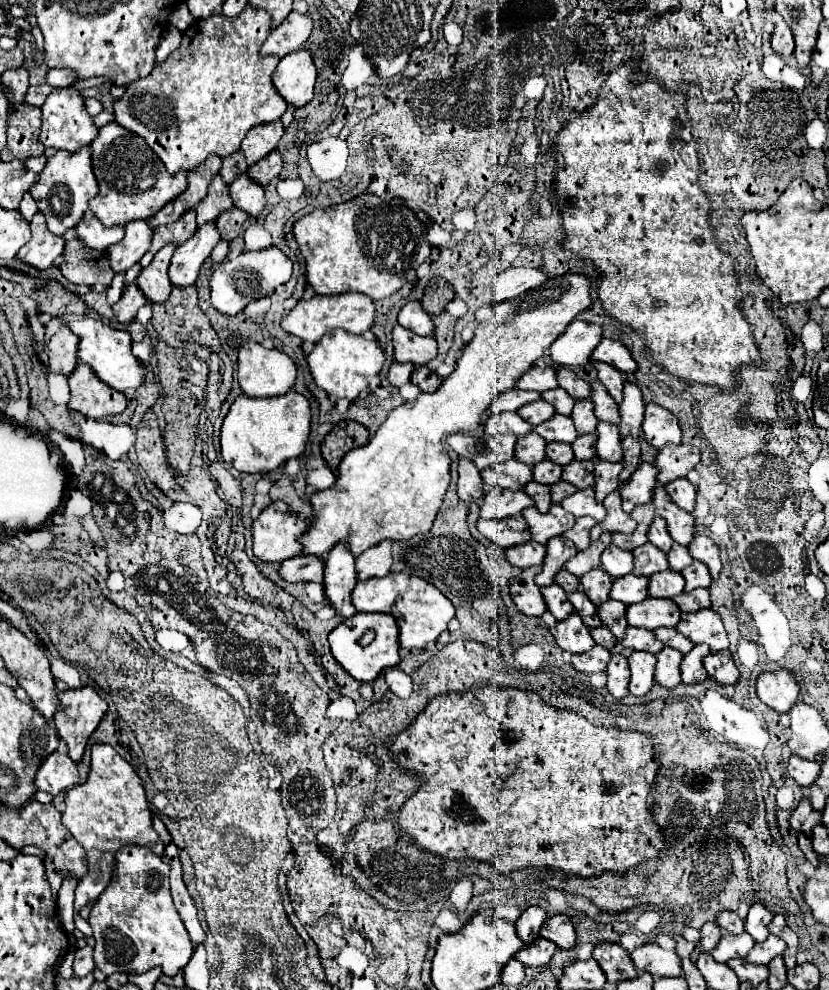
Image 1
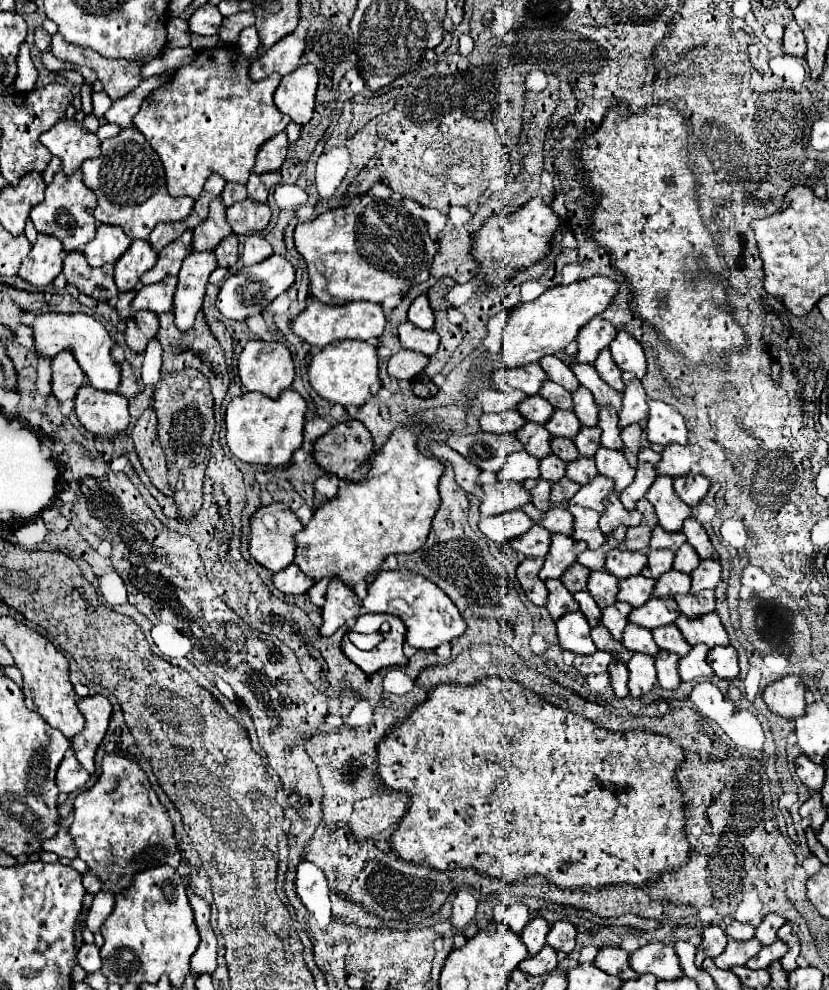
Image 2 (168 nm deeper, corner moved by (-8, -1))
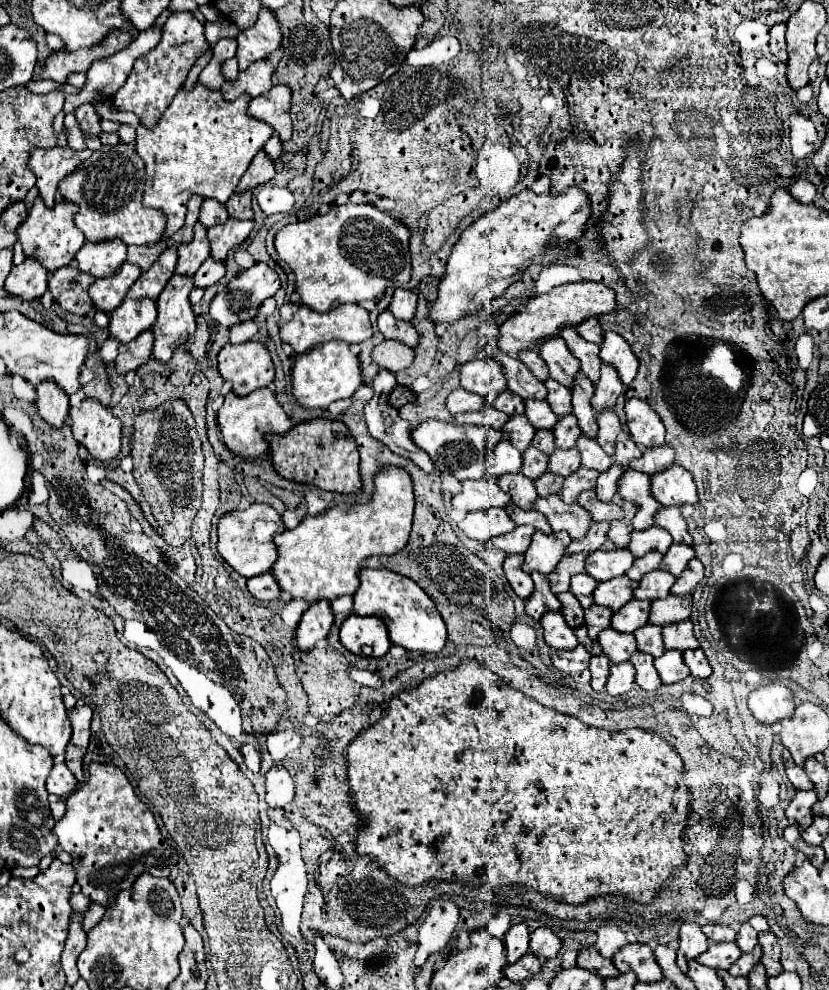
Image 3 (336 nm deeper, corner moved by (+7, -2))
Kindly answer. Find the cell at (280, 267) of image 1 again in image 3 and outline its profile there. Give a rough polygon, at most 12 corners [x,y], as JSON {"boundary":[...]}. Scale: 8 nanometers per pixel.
{"boundary":[[266,264],[232,278],[210,302],[222,326],[252,320],[280,288]]}

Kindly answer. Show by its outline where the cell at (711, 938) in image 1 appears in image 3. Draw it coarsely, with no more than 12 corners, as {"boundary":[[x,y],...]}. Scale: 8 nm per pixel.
{"boundary":[[682,924],[680,954],[698,958],[708,938],[698,924]]}

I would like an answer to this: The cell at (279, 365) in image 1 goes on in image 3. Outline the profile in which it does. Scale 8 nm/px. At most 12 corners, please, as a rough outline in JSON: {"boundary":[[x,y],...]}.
{"boundary":[[260,342],[226,344],[218,370],[238,396],[274,380]]}

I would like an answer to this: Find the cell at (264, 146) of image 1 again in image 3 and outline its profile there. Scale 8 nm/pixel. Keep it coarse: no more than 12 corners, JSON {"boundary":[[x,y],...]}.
{"boundary":[[266,152],[254,156],[236,192],[256,188],[274,178]]}

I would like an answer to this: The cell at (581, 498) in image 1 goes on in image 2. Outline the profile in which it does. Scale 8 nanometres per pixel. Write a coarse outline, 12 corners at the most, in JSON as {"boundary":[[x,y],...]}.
{"boundary":[[597,475],[569,501],[603,513],[613,481]]}

